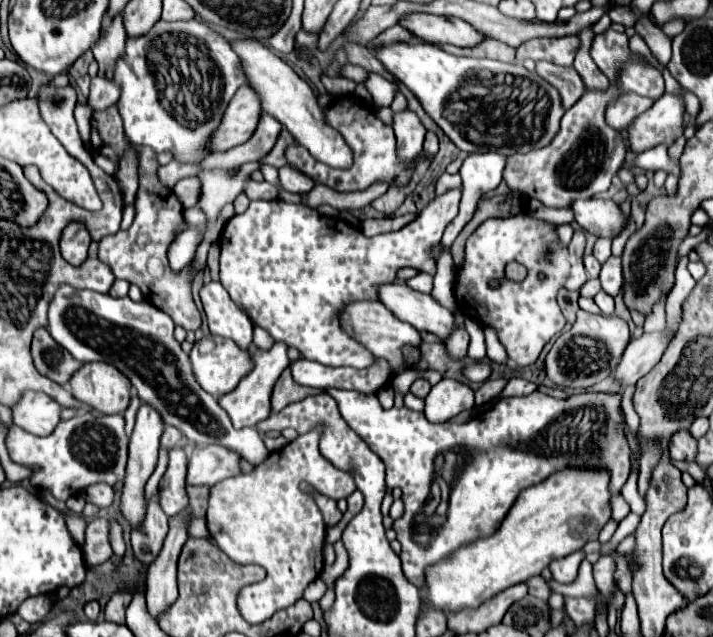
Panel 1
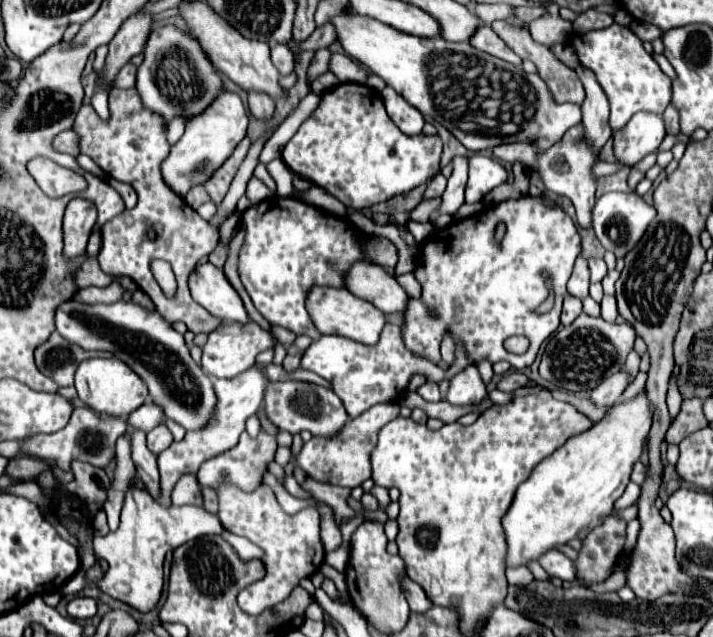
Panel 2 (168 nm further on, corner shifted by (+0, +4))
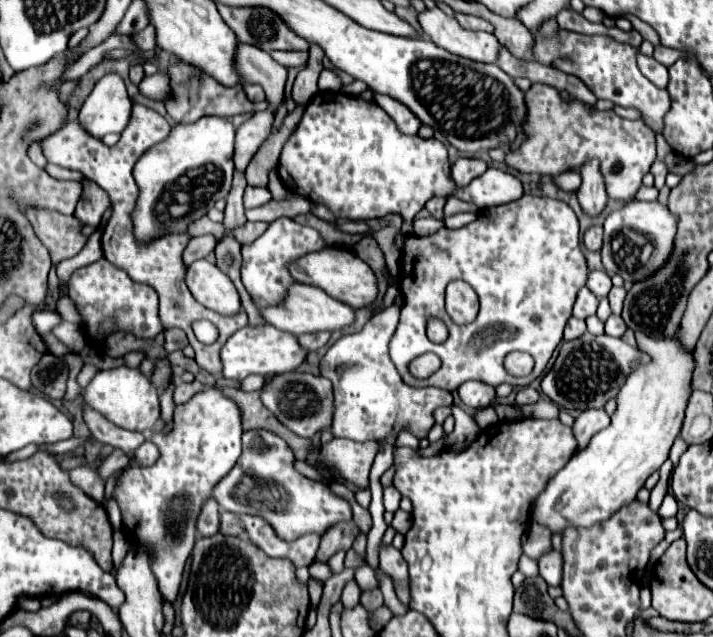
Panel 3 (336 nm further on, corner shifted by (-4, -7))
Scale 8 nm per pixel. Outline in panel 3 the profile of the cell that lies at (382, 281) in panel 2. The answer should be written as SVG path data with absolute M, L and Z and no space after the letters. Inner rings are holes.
M327 246L323 252L315 252L311 256L303 256L295 268L295 278L301 280L303 284L313 284L323 288L329 296L349 304L351 308L369 308L375 306L379 288L377 288L377 276L369 268L367 262L363 262L359 256L355 256L351 250L343 250L339 246Z

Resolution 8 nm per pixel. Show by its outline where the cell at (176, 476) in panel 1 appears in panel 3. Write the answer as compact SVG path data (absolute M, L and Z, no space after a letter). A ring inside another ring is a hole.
M207 500L197 518L197 532L203 536L211 536L219 530L219 504L215 500Z

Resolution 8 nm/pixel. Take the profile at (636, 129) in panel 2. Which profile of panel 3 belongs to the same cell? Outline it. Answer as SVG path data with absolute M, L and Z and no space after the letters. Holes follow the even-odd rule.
M535 84L527 96L531 120L523 132L529 136L519 150L507 150L507 164L519 172L561 174L571 168L579 170L583 160L597 156L603 164L607 194L615 200L631 200L641 186L643 176L655 162L655 132L641 120L625 120L615 112L587 112L581 102L563 102L557 88Z

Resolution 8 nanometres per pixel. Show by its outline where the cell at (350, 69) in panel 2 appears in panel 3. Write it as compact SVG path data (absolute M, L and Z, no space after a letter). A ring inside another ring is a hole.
M323 70L319 76L319 90L329 90L329 92L339 92L343 88L341 78L335 74L335 70Z

